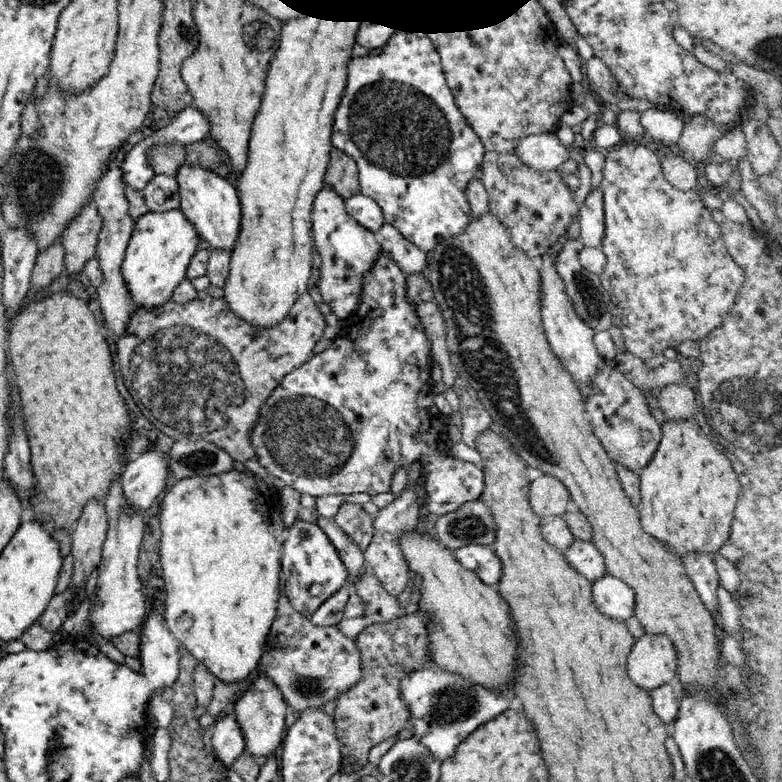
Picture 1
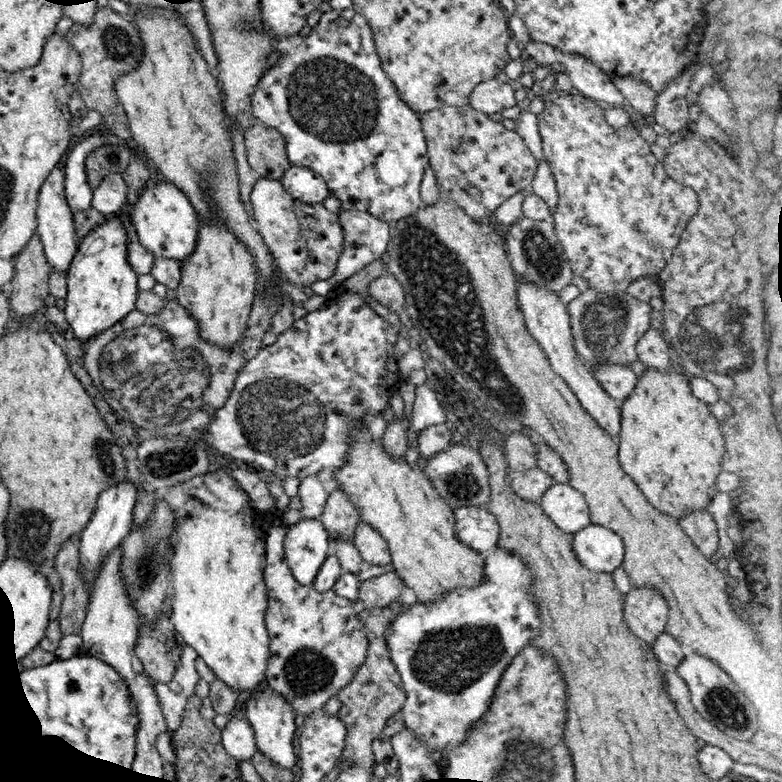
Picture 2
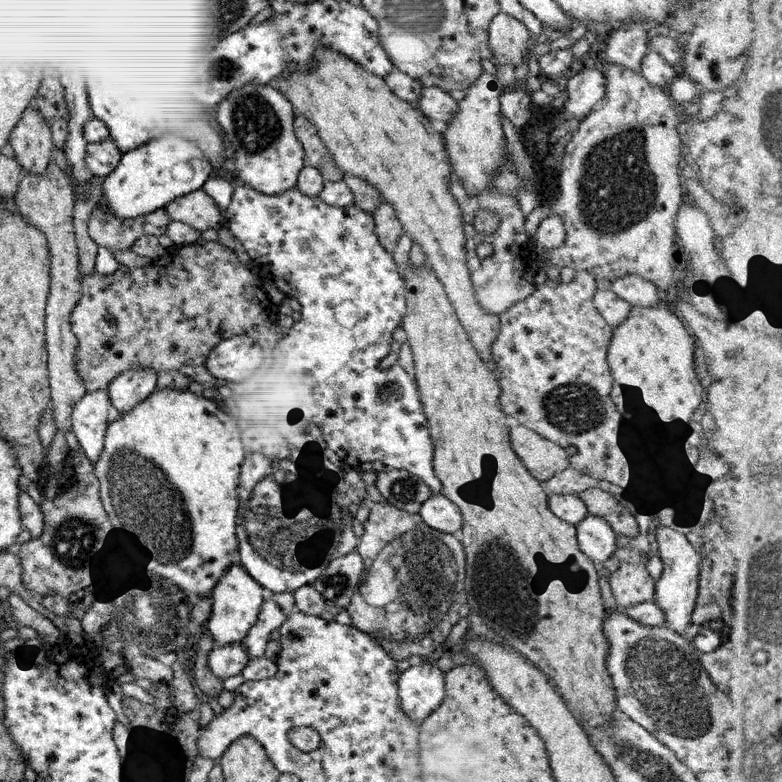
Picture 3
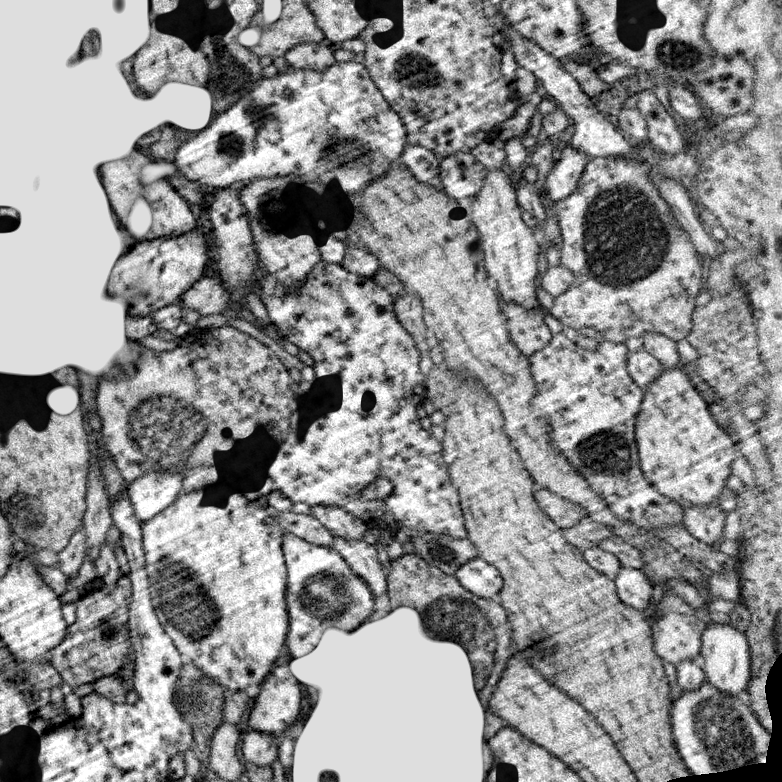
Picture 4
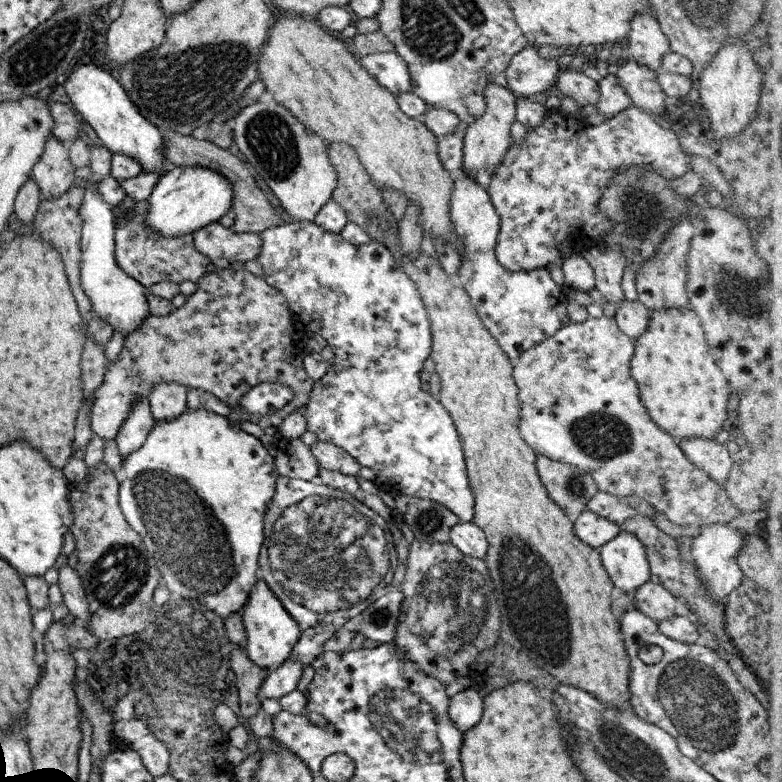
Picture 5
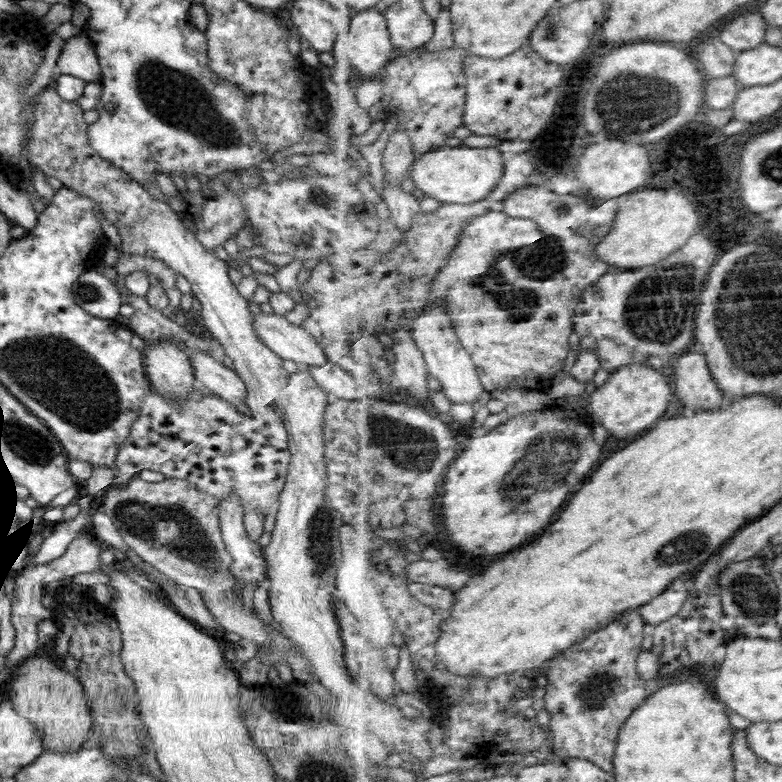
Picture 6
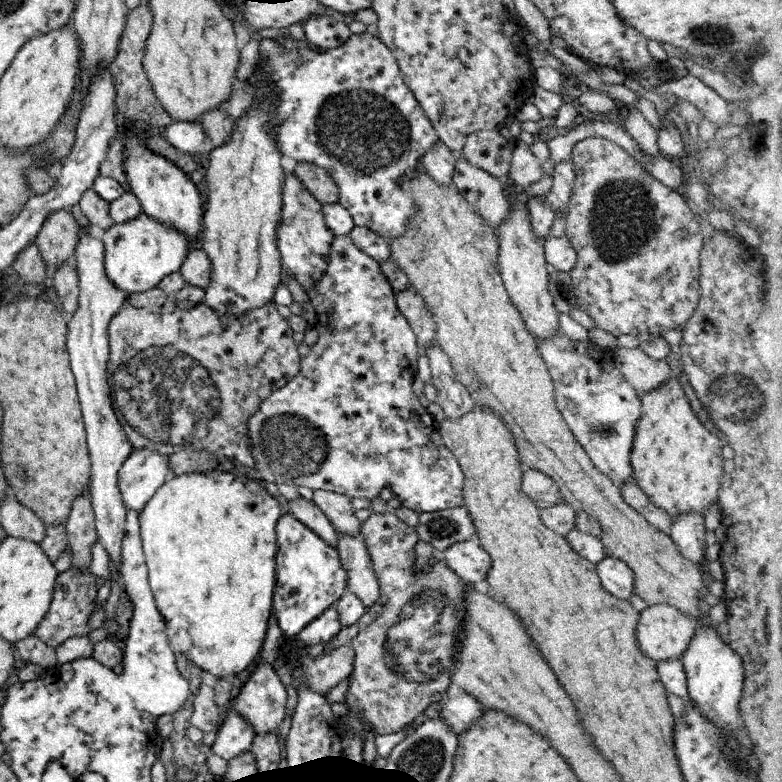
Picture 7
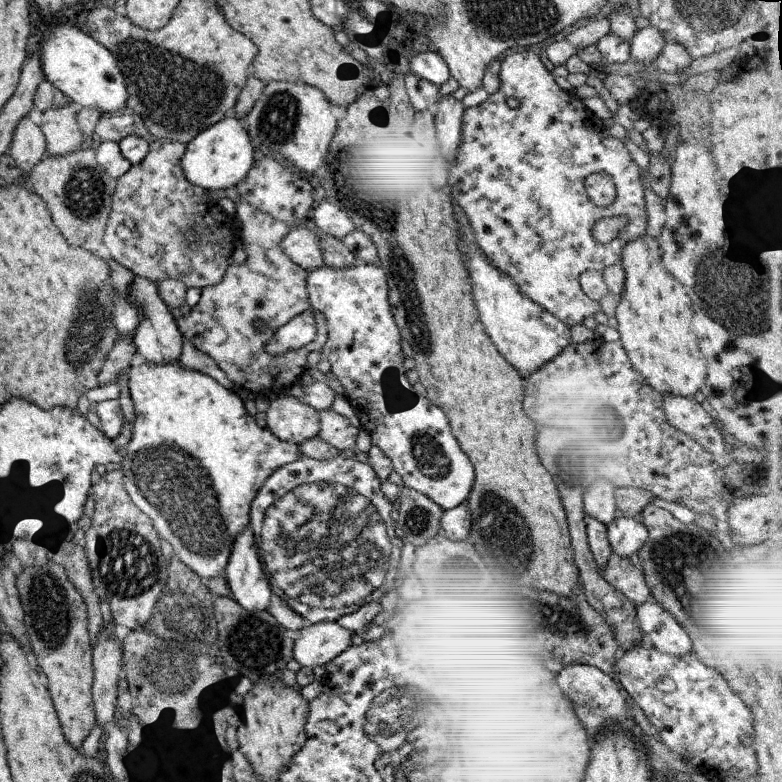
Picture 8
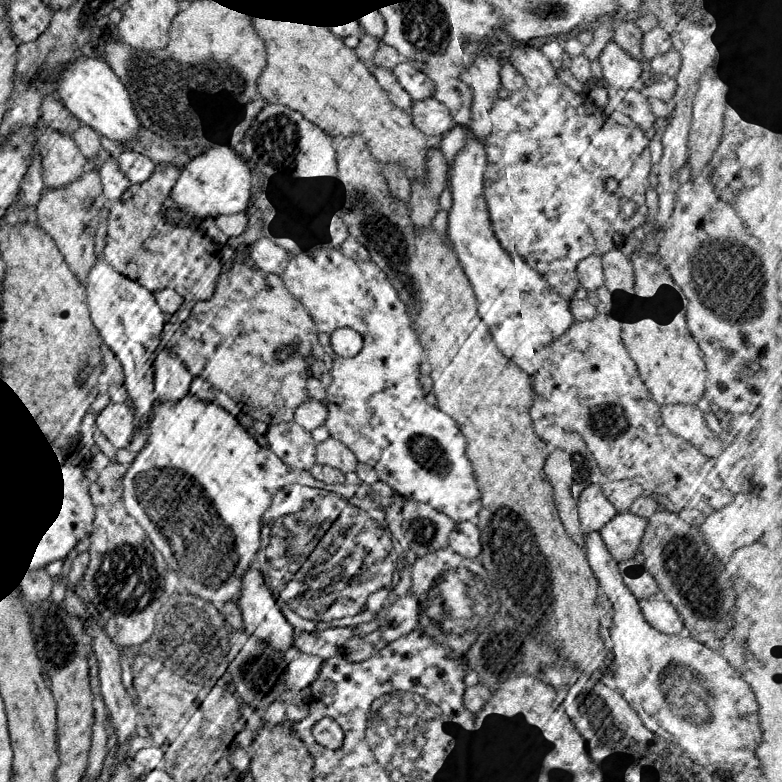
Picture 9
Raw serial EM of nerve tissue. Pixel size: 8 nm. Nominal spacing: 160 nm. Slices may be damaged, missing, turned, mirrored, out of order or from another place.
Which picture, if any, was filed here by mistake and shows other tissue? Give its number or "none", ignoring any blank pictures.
6

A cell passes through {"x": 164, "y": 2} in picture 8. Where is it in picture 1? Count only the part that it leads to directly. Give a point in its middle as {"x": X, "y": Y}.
{"x": 178, "y": 34}

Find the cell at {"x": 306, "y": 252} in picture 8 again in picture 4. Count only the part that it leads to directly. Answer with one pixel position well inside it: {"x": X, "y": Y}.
{"x": 207, "y": 296}

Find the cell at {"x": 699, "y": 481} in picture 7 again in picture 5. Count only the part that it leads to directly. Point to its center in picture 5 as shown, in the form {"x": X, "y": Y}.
{"x": 681, "y": 389}

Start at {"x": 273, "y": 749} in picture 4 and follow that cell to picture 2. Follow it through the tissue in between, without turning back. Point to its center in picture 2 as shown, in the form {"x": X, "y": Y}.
{"x": 236, "y": 736}

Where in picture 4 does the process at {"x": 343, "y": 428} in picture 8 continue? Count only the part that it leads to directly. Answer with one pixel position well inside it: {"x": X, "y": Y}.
{"x": 340, "y": 524}

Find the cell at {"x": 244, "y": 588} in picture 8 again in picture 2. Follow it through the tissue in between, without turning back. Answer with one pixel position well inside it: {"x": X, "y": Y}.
{"x": 272, "y": 720}

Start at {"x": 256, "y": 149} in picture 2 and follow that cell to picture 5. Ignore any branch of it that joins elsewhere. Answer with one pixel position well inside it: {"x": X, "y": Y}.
{"x": 553, "y": 597}

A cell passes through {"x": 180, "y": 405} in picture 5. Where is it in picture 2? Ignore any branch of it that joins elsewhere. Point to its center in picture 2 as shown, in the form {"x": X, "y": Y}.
{"x": 110, "y": 521}

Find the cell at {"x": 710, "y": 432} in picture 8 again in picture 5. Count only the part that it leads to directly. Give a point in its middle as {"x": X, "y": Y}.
{"x": 714, "y": 460}

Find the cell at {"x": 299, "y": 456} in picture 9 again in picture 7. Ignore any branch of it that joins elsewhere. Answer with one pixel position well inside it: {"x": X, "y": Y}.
{"x": 303, "y": 509}

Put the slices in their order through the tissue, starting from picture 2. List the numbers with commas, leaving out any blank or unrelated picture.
2, 1, 7, 4, 3, 5, 9, 8

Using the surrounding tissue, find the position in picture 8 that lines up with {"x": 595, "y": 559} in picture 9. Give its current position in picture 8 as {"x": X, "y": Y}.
{"x": 598, "y": 569}

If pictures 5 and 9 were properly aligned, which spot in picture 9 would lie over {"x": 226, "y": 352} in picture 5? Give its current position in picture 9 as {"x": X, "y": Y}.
{"x": 229, "y": 362}

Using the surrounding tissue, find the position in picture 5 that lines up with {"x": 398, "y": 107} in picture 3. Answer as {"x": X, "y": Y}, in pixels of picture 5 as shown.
{"x": 416, "y": 141}

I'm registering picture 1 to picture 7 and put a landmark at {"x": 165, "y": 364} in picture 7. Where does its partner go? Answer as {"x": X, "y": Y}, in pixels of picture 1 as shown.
{"x": 185, "y": 347}

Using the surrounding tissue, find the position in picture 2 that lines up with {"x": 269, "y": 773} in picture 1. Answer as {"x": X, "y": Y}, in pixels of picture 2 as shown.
{"x": 284, "y": 755}

